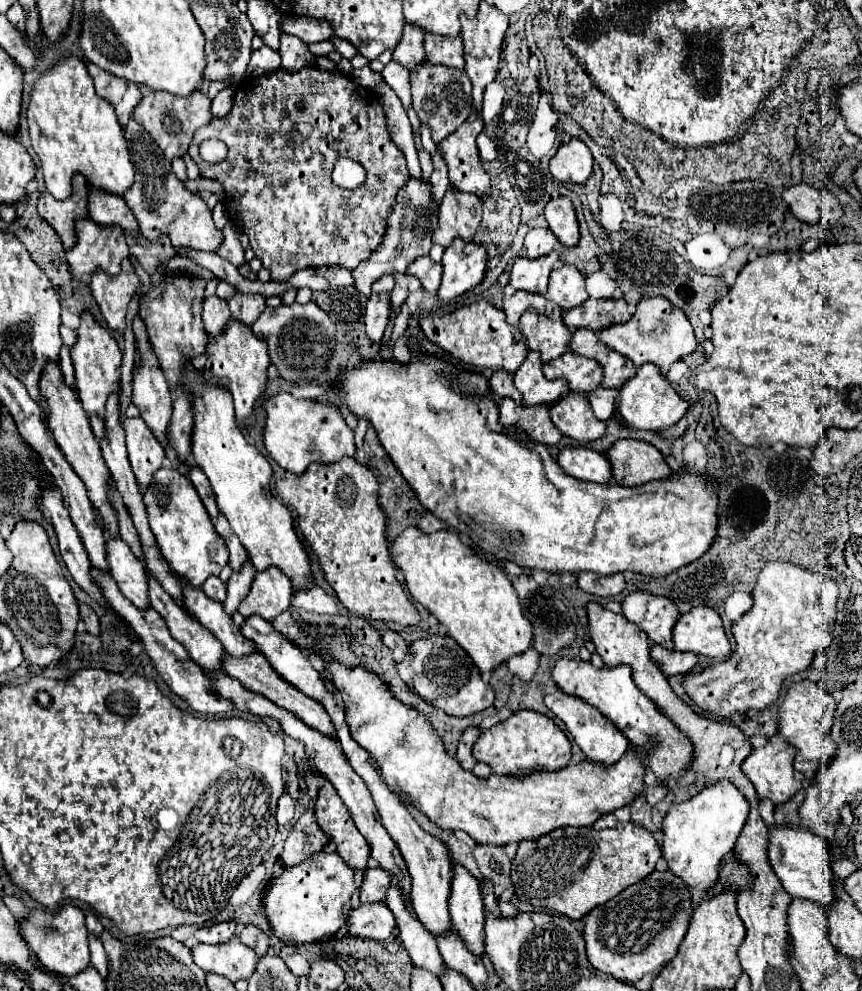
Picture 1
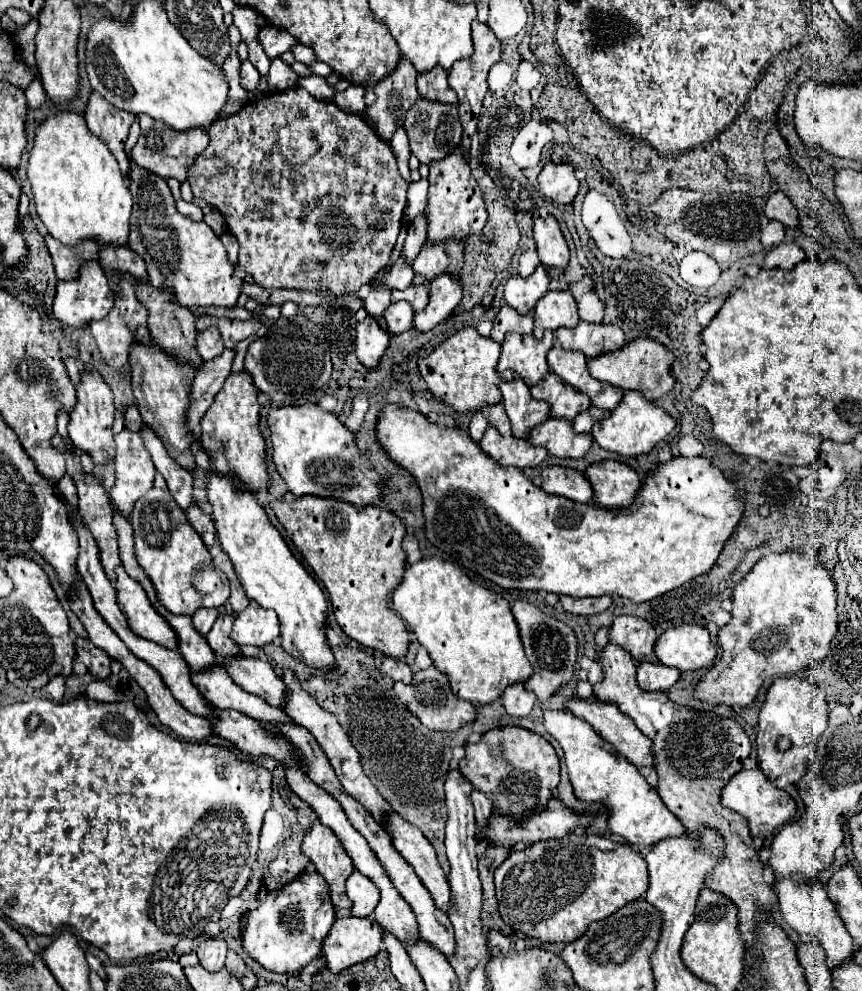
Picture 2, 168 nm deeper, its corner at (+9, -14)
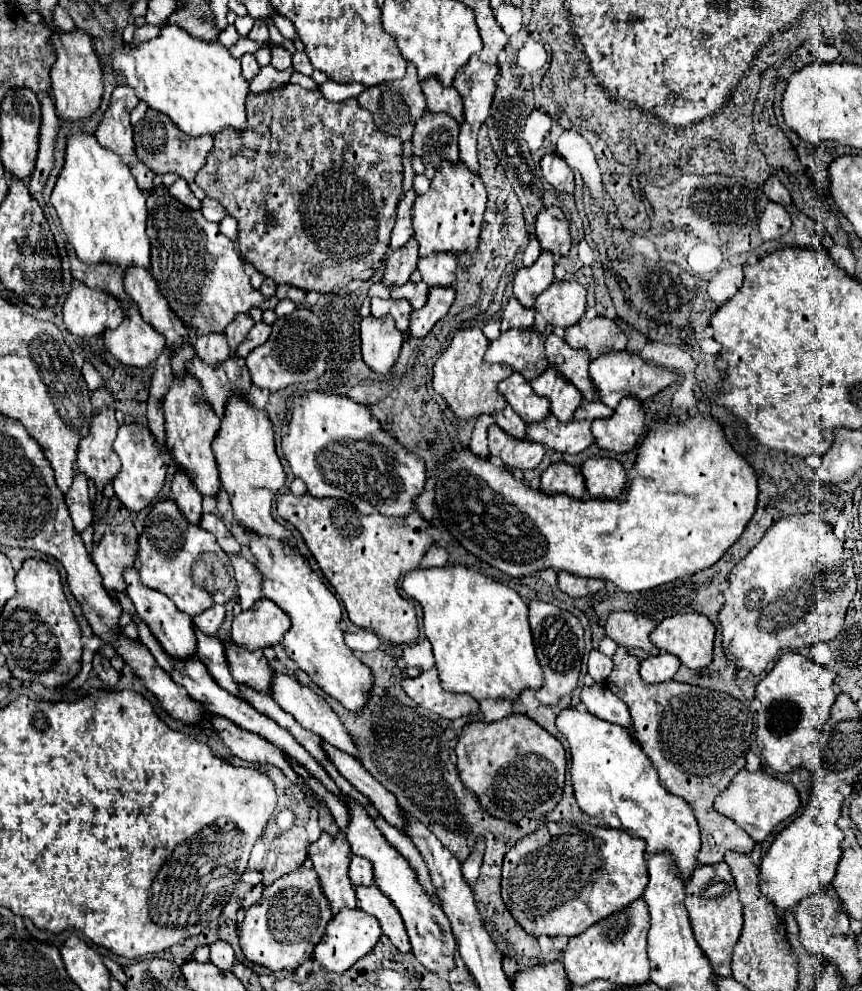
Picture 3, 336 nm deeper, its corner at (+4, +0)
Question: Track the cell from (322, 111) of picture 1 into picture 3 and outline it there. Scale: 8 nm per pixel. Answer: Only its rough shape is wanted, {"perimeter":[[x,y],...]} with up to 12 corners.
{"perimeter":[[247,96],[195,178],[275,284],[383,264],[401,140],[357,98]]}

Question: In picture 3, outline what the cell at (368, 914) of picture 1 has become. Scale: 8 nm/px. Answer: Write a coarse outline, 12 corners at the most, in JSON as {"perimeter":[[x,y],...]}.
{"perimeter":[[343,908],[313,960],[343,974],[379,940],[377,918]]}

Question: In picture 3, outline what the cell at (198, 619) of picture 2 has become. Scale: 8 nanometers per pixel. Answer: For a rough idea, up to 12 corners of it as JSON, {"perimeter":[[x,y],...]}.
{"perimeter":[[211,606],[193,622],[205,636],[217,636],[223,606]]}

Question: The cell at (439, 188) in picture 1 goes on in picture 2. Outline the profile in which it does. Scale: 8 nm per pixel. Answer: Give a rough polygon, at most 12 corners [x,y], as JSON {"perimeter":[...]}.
{"perimeter":[[416,216],[408,226],[404,256],[412,262],[428,238],[428,220]]}

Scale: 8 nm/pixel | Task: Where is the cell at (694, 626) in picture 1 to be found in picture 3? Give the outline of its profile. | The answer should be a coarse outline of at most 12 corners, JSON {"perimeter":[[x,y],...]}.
{"perimeter":[[703,614],[665,618],[651,642],[699,670],[713,660],[715,626]]}

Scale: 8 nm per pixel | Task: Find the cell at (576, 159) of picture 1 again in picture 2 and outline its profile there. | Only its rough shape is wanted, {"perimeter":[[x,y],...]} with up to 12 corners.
{"perimeter":[[548,162],[538,174],[546,198],[572,204],[578,194],[574,166]]}

